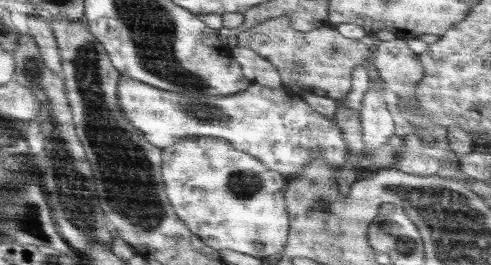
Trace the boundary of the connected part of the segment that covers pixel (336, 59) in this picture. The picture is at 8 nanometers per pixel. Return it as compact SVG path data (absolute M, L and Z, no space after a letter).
M288 16L271 18L254 28L250 27L237 36L235 44L251 48L273 64L281 74L281 82L286 86L297 84L304 93L335 101L350 92L355 66L367 66L366 62L372 56L370 46L361 43L359 39L342 36L335 26L316 27L311 31L300 32L291 27Z

